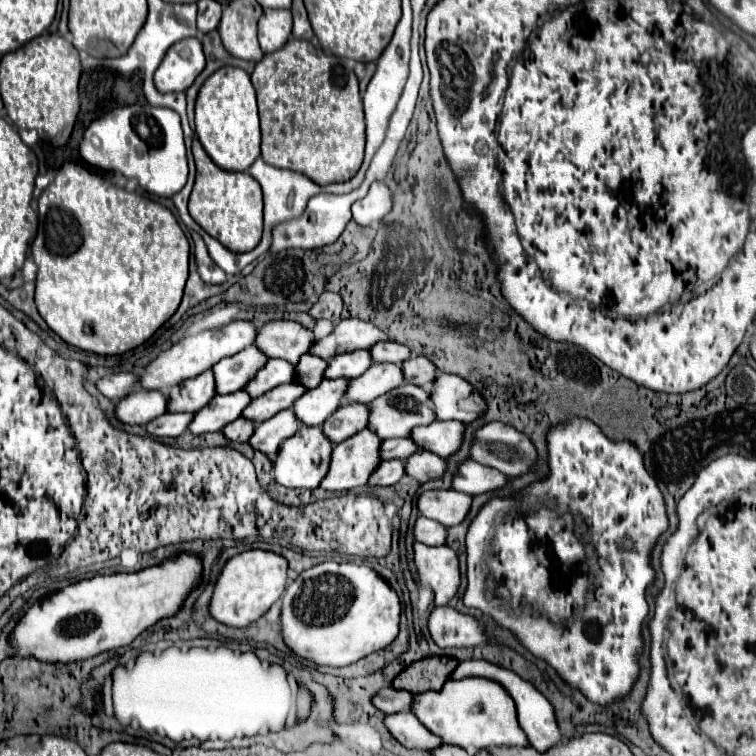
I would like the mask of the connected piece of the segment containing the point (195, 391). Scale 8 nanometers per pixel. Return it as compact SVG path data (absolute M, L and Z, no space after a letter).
M206 370L204 374L182 382L178 388L168 392L172 398L172 406L168 412L198 412L216 396L216 380L214 372Z

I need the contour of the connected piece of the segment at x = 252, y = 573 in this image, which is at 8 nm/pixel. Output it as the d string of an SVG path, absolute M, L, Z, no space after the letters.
M246 550L242 554L236 554L226 562L218 578L210 602L210 614L226 626L234 628L250 626L252 622L256 622L256 618L264 616L270 610L270 606L284 594L286 570L288 570L288 560L270 550Z

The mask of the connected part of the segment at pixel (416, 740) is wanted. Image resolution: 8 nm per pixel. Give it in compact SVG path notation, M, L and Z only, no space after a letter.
M392 714L386 716L388 730L392 730L392 736L406 748L418 748L418 750L434 750L442 746L442 738L432 734L414 714Z

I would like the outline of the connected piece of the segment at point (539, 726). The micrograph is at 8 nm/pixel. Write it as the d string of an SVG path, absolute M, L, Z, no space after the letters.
M464 660L458 664L458 668L454 670L452 678L466 678L466 676L482 676L482 678L492 678L496 682L500 682L508 692L510 696L514 698L514 704L516 704L516 712L518 712L518 722L520 726L526 730L526 736L528 736L528 742L532 748L536 748L538 752L546 752L558 744L562 744L562 736L560 736L560 728L558 728L558 722L556 722L556 714L554 714L554 708L552 704L548 702L548 698L536 690L536 686L524 678L520 678L516 672L508 670L508 668L502 668L502 666L496 666L492 662L486 662L486 660Z

